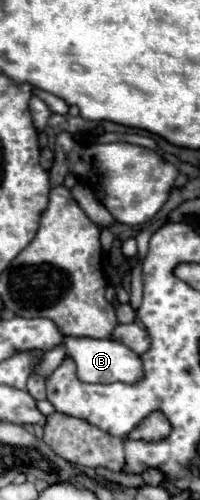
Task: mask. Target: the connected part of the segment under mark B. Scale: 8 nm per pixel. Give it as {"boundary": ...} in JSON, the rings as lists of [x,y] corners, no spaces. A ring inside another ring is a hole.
{"boundary":[[[66,336],[60,346],[44,350],[44,358],[32,368],[32,372],[48,378],[68,358],[76,364],[76,374],[78,374],[78,380],[82,380],[82,382],[126,382],[126,384],[134,384],[142,378],[140,356],[136,352],[128,350],[128,346],[114,342],[114,340],[108,340],[108,338],[98,340],[98,338],[74,338],[74,336]]]}

